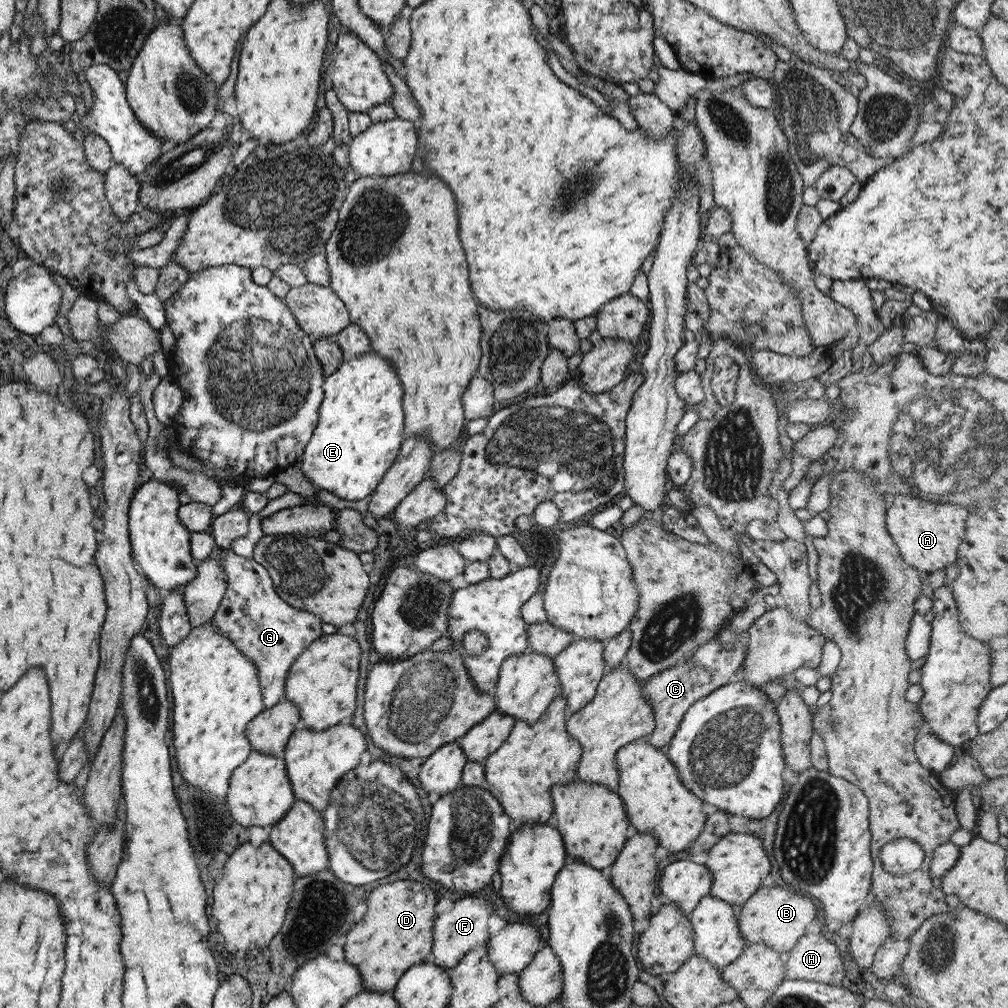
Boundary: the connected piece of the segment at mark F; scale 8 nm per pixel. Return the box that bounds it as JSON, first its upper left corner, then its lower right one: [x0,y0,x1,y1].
[428,894,493,969]

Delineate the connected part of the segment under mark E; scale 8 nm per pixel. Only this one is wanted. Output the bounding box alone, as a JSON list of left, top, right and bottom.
[299,350,404,503]

